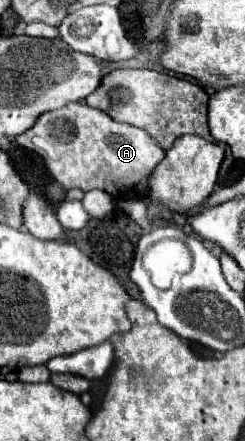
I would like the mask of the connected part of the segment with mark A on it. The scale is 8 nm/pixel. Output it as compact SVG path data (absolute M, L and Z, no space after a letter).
M72 103L72 105L66 105L62 109L44 113L44 117L42 119L38 117L36 125L32 129L28 129L26 133L18 135L16 141L22 147L38 153L46 161L50 175L64 189L74 189L74 187L78 187L82 191L102 189L116 199L146 199L150 193L150 183L148 183L150 175L152 175L154 167L166 155L166 151L146 131L132 127L132 125L126 125L126 123L118 123L112 117L108 117L104 111L88 107L86 103Z

